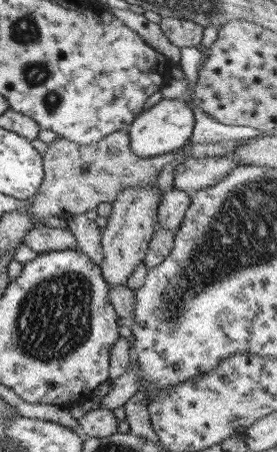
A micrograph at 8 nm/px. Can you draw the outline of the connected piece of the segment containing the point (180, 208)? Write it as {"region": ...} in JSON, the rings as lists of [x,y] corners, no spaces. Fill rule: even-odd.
{"region":[[[173,187],[160,199],[156,225],[176,232],[185,217],[186,209],[191,203],[191,197],[191,193]]]}

